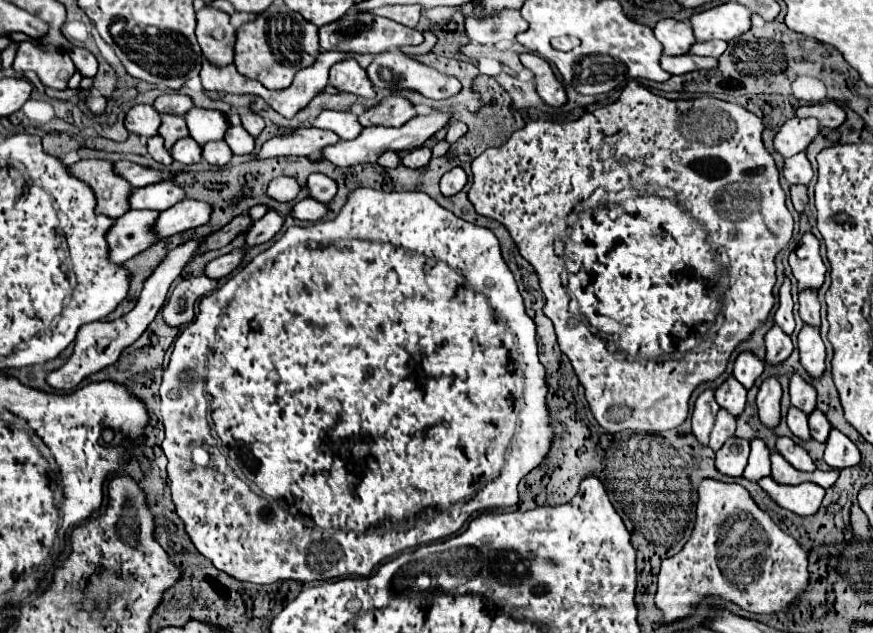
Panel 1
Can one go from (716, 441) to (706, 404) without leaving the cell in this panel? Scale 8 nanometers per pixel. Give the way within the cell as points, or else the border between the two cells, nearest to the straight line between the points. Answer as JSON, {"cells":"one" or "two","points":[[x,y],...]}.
{"cells":"two","points":[[708,445],[709,436],[711,430],[713,429],[713,424],[716,415],[720,409]]}

